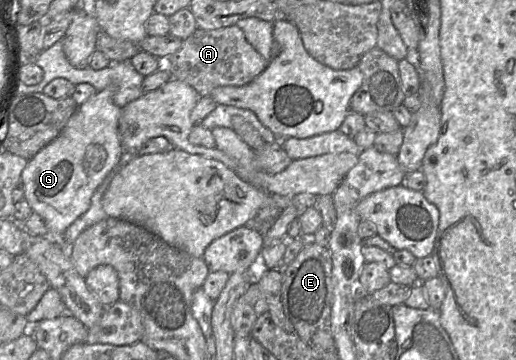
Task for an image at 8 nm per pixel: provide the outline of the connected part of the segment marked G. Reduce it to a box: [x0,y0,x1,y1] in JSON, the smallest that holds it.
[21,85,124,245]

